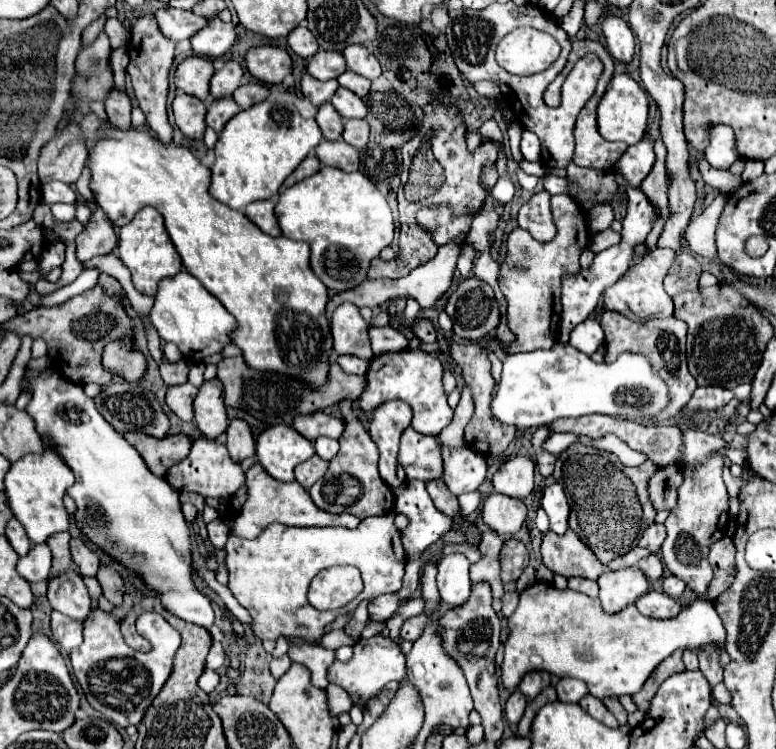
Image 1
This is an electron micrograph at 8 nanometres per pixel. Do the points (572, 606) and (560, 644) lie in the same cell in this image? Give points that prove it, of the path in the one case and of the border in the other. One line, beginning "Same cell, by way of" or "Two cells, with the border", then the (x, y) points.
Same cell, by way of (572, 626)

